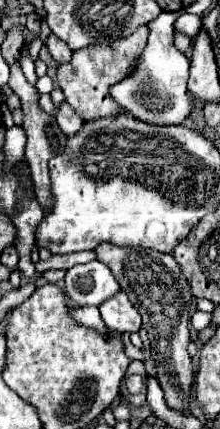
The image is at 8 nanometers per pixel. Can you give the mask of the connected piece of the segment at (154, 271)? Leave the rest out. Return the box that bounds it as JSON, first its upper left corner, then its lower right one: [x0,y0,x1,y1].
[96,243,196,411]

